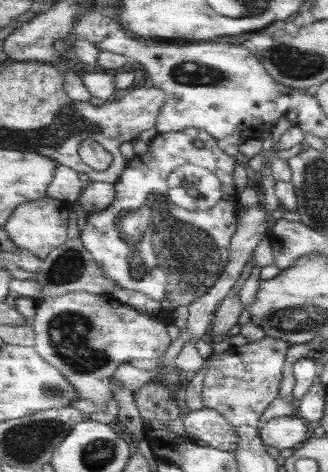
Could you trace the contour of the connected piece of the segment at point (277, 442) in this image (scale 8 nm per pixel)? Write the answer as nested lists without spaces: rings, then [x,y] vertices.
[[[288,415],[288,417],[276,417],[270,419],[264,427],[260,427],[260,439],[268,445],[274,447],[278,451],[282,449],[300,449],[308,439],[306,439],[306,431],[310,431],[310,427],[306,427],[308,423],[304,419],[300,419],[298,415]]]

